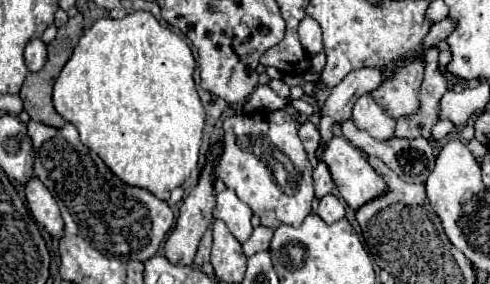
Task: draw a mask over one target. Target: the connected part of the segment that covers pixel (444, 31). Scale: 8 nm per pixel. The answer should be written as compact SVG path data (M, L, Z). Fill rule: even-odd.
M445 17L443 21L439 21L439 23L435 23L433 27L431 27L431 31L427 33L427 37L425 37L425 41L423 41L423 51L425 49L429 49L431 45L437 45L437 43L441 43L445 37L449 37L453 33L453 19L449 19L449 17Z

